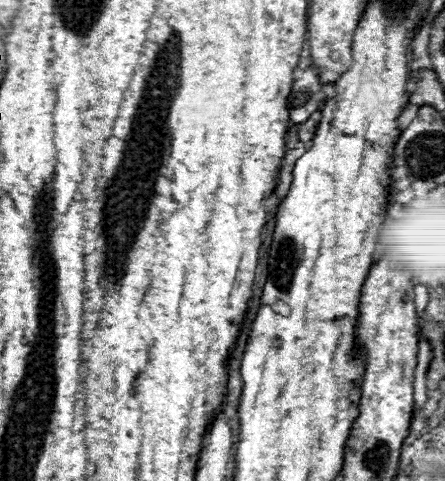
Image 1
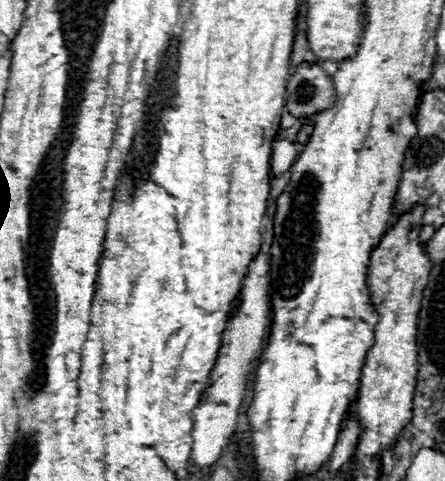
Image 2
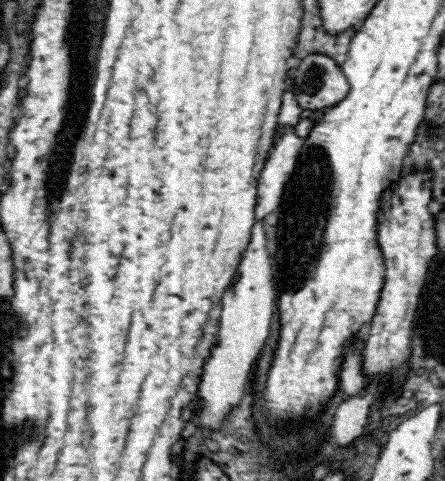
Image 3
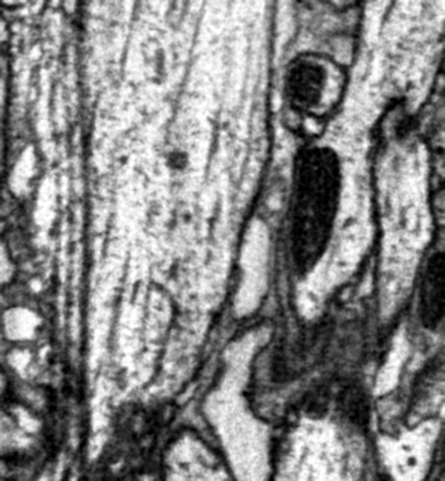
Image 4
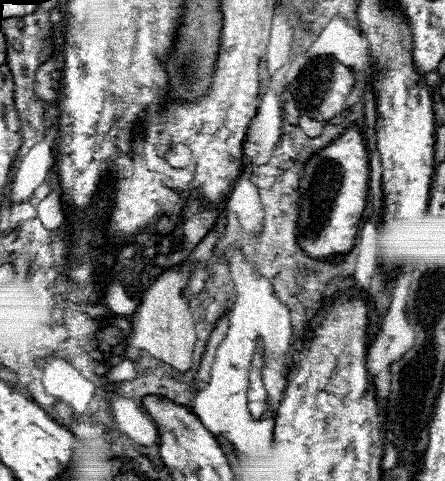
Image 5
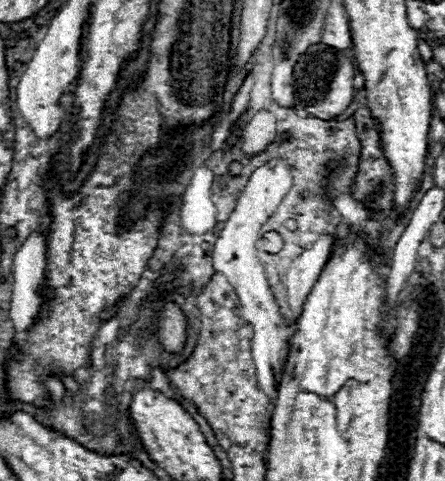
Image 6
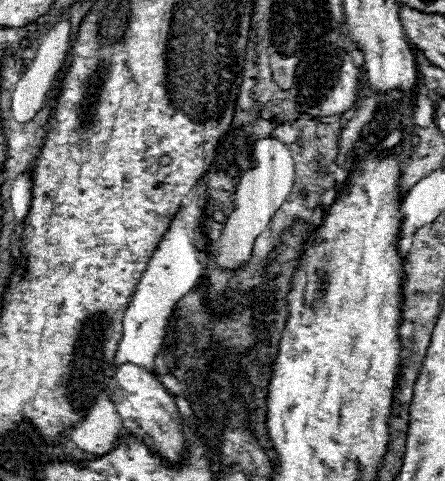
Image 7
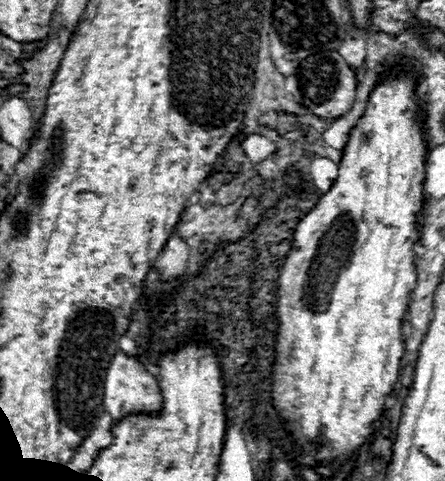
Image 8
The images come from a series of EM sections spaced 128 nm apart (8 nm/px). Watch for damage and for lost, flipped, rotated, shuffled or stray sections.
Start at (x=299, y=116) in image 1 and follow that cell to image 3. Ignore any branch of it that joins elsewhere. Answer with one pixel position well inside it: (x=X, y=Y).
(x=318, y=82)

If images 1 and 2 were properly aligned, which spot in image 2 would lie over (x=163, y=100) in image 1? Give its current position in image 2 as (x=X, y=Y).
(x=164, y=100)

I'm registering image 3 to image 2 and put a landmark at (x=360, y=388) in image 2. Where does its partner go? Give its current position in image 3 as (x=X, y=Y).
(x=355, y=388)

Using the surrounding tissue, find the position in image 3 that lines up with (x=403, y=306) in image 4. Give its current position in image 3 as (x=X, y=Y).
(x=401, y=313)

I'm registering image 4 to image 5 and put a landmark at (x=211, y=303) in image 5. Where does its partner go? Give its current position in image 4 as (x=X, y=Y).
(x=215, y=305)

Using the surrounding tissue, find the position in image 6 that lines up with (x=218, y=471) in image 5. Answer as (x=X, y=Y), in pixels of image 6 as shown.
(x=215, y=473)

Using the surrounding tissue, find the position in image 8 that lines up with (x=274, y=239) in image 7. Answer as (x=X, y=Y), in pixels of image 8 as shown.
(x=276, y=239)

